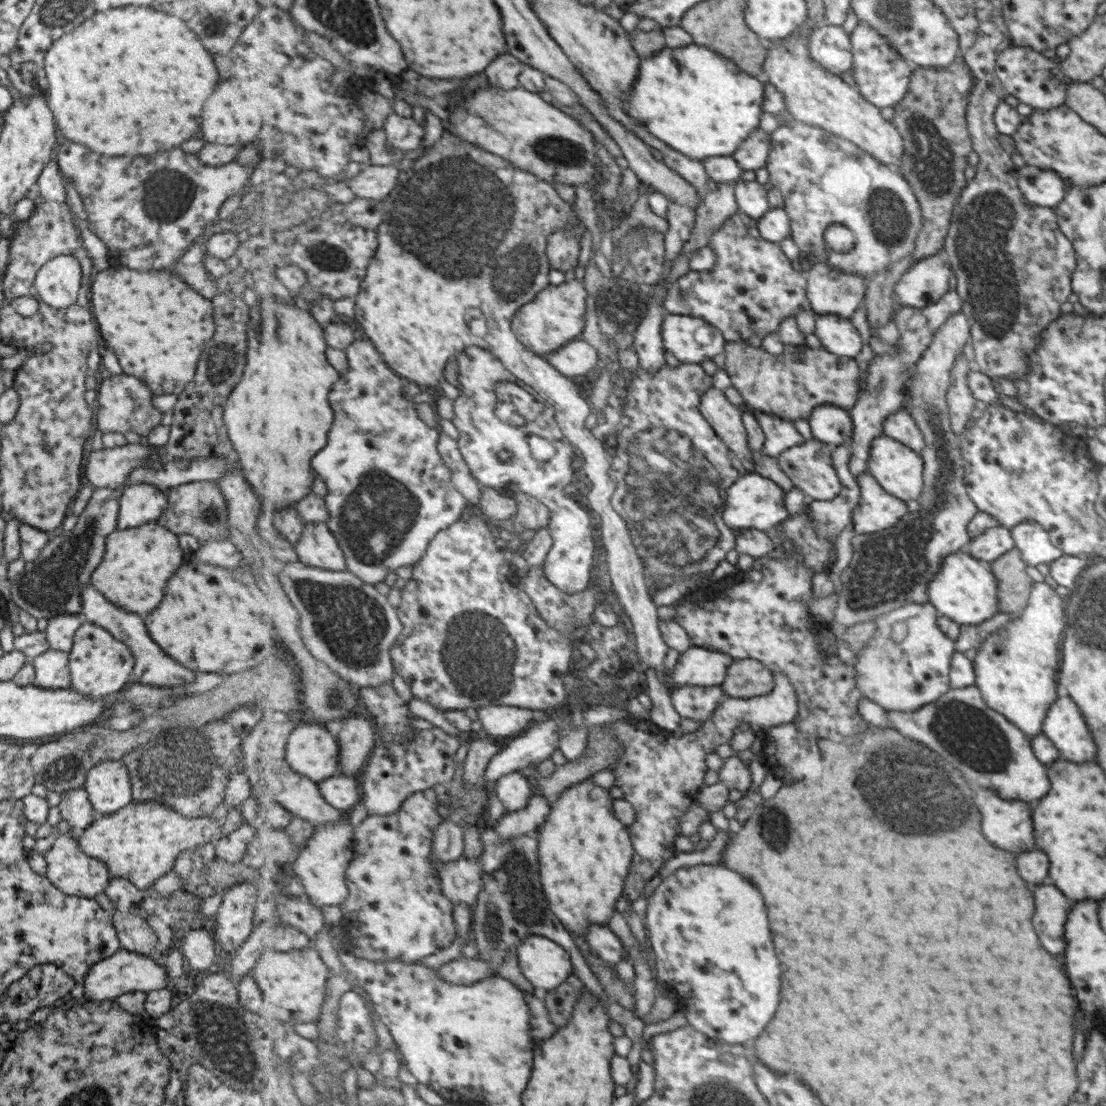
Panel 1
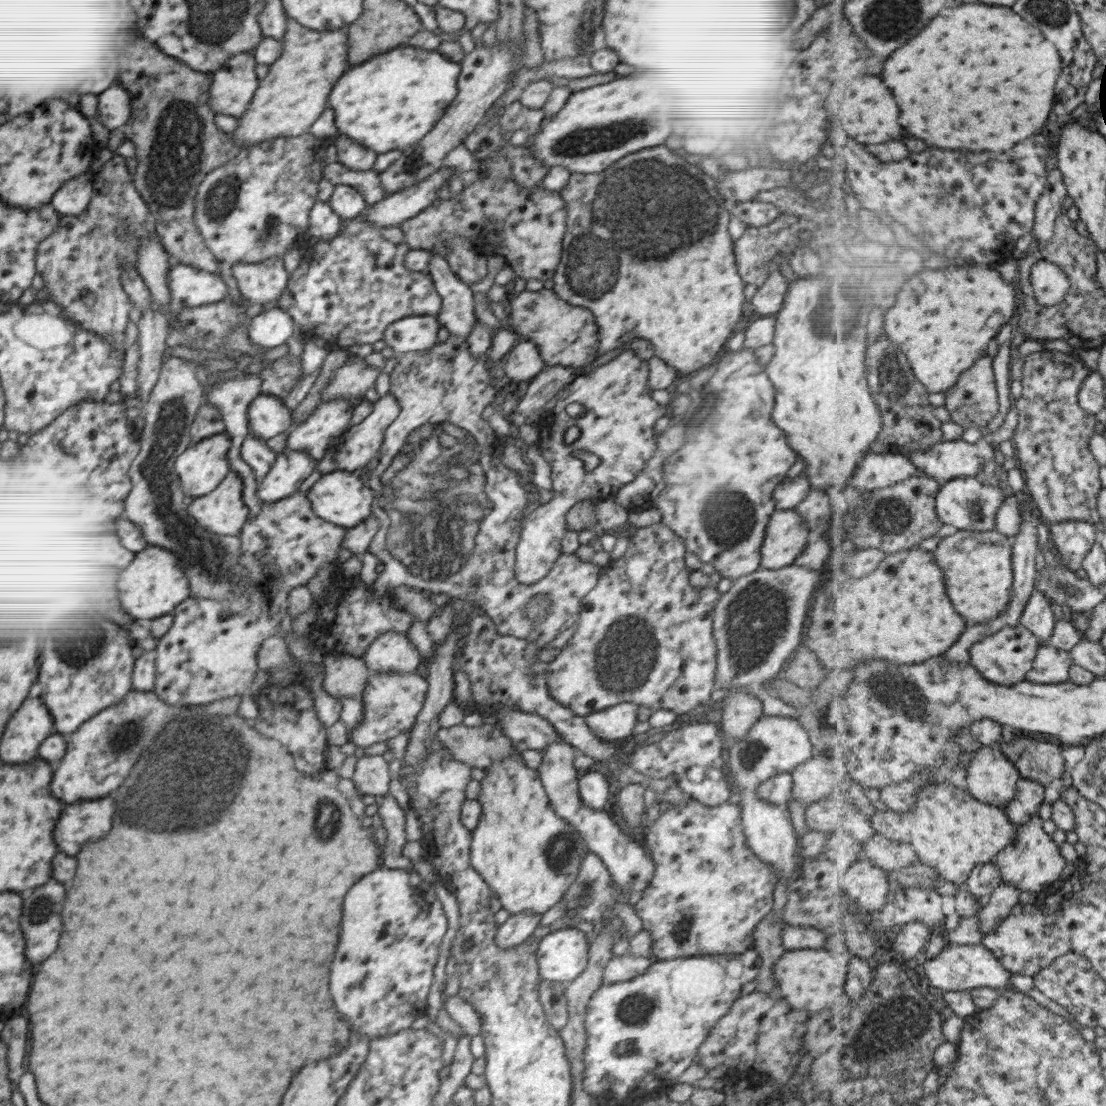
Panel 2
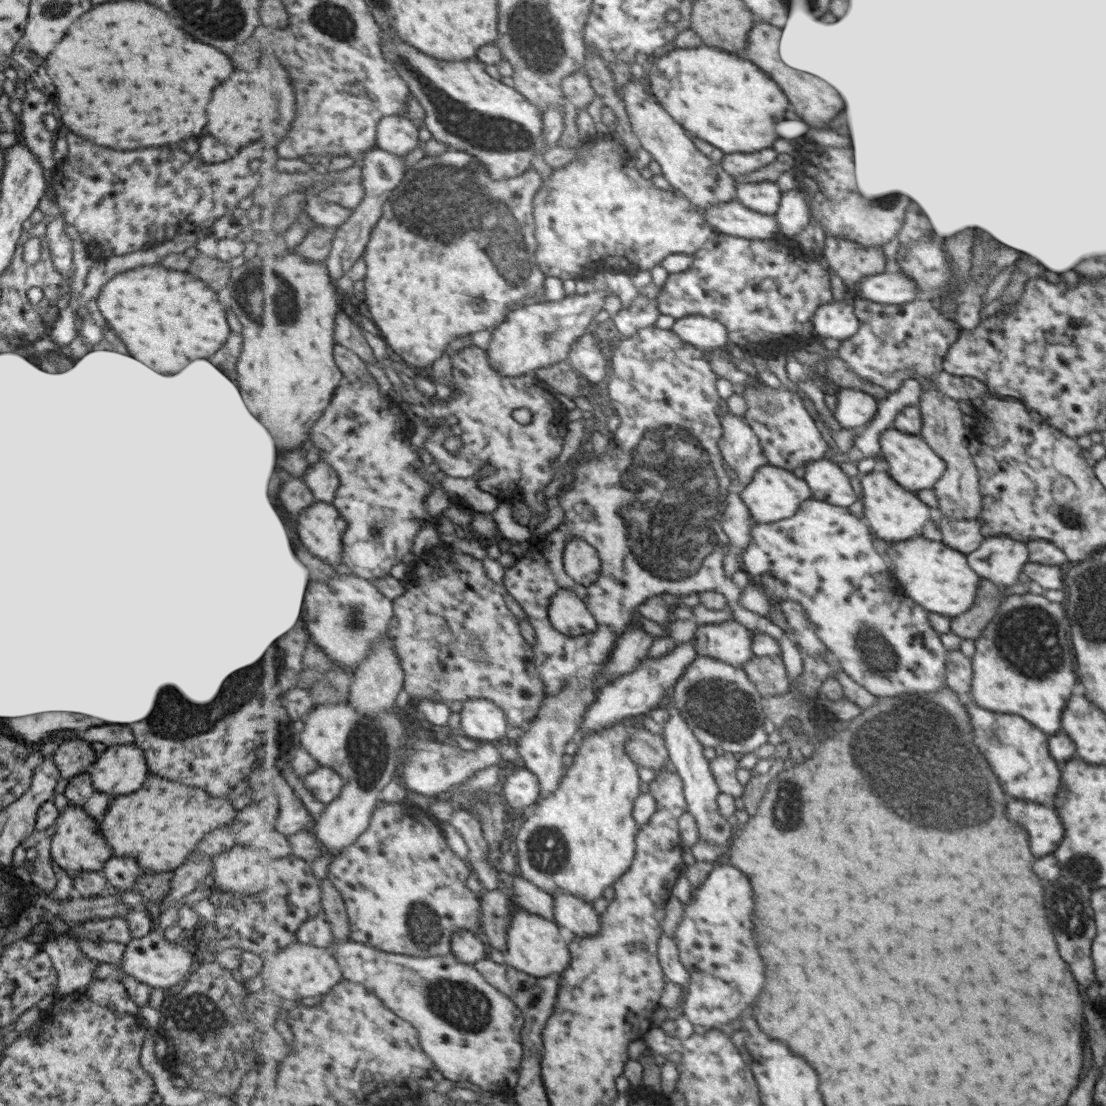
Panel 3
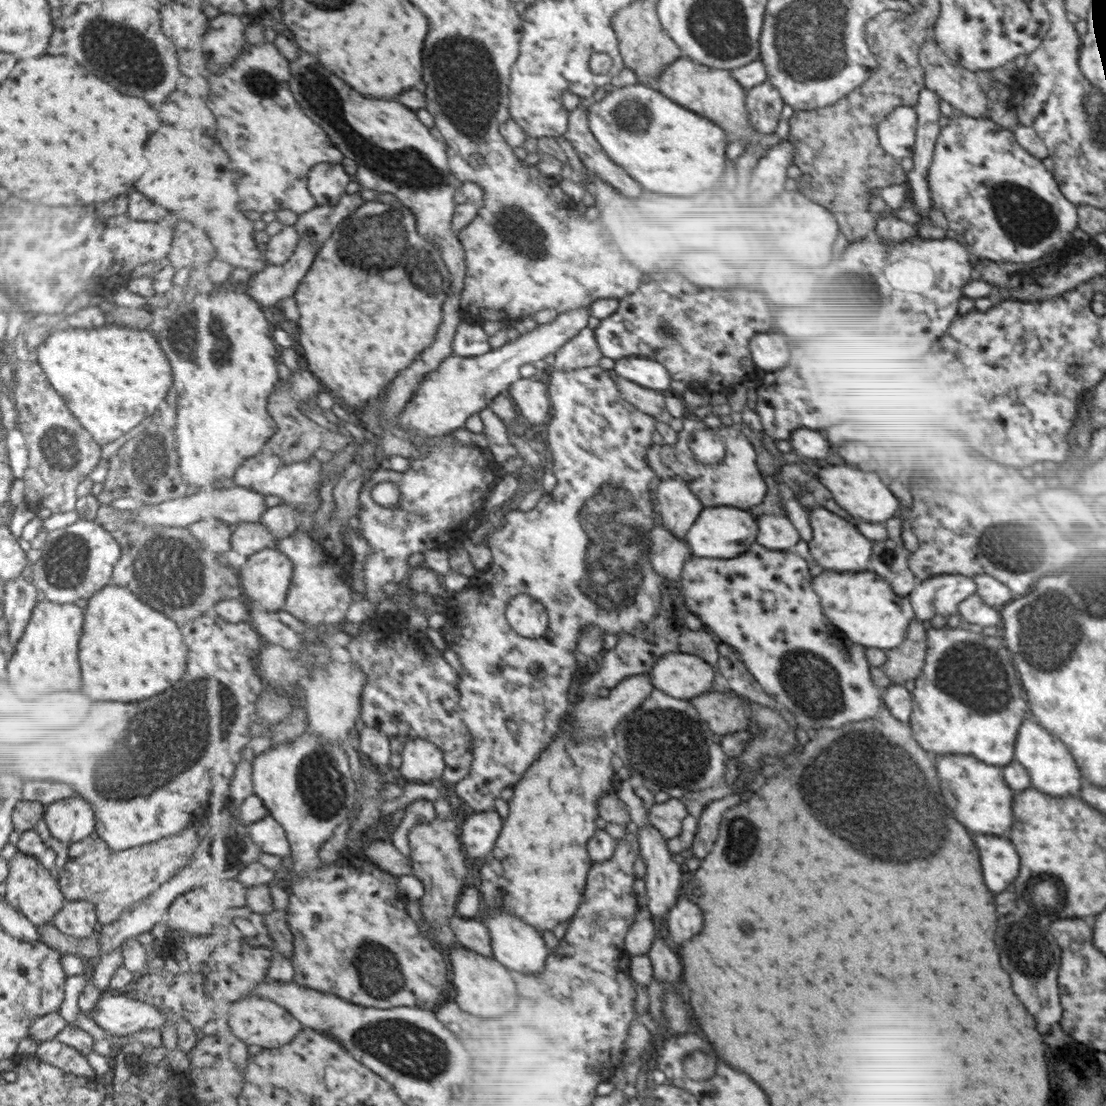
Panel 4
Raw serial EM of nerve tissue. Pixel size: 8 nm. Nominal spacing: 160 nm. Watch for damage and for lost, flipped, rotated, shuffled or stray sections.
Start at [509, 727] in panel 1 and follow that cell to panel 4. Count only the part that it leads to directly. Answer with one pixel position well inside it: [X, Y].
[422, 760]

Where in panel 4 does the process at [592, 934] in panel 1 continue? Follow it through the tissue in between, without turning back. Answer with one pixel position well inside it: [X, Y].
[522, 947]

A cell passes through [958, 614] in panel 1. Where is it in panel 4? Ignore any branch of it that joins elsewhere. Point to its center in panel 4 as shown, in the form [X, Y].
[862, 607]

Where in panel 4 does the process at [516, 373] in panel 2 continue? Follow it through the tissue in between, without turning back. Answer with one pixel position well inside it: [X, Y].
[532, 397]

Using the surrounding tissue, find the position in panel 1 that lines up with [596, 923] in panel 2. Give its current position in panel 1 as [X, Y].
[509, 923]

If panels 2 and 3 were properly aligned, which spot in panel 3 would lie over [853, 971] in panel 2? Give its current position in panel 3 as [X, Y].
[252, 971]

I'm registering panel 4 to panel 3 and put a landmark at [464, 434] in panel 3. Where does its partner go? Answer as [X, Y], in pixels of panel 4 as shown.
[403, 483]

